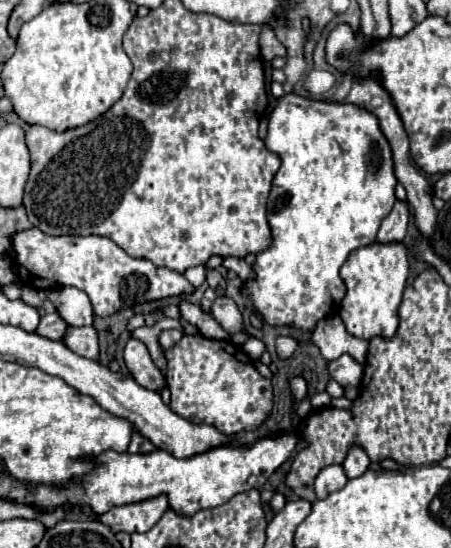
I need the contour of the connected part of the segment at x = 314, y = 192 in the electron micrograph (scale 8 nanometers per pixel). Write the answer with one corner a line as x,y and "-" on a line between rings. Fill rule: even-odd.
287,92
277,100
269,118
269,132
265,138
269,150
281,156
281,168
273,180
267,202
267,218
273,230
273,246
257,254
253,266
255,278
245,282
251,302
261,318
273,326
291,324
303,330
313,330
317,320
339,310
345,294
339,270
351,250
367,246
375,240
383,218
395,204
395,170
387,138
379,128
379,120
369,110
355,104
313,100

